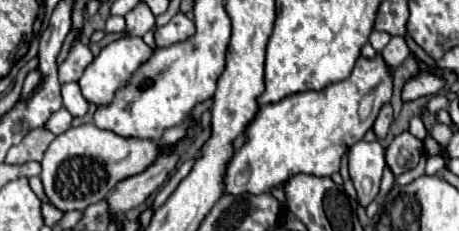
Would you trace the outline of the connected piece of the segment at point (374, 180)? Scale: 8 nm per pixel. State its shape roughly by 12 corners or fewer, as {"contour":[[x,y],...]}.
{"contour":[[358,141],[348,151],[348,169],[366,207],[376,199],[384,149]]}

